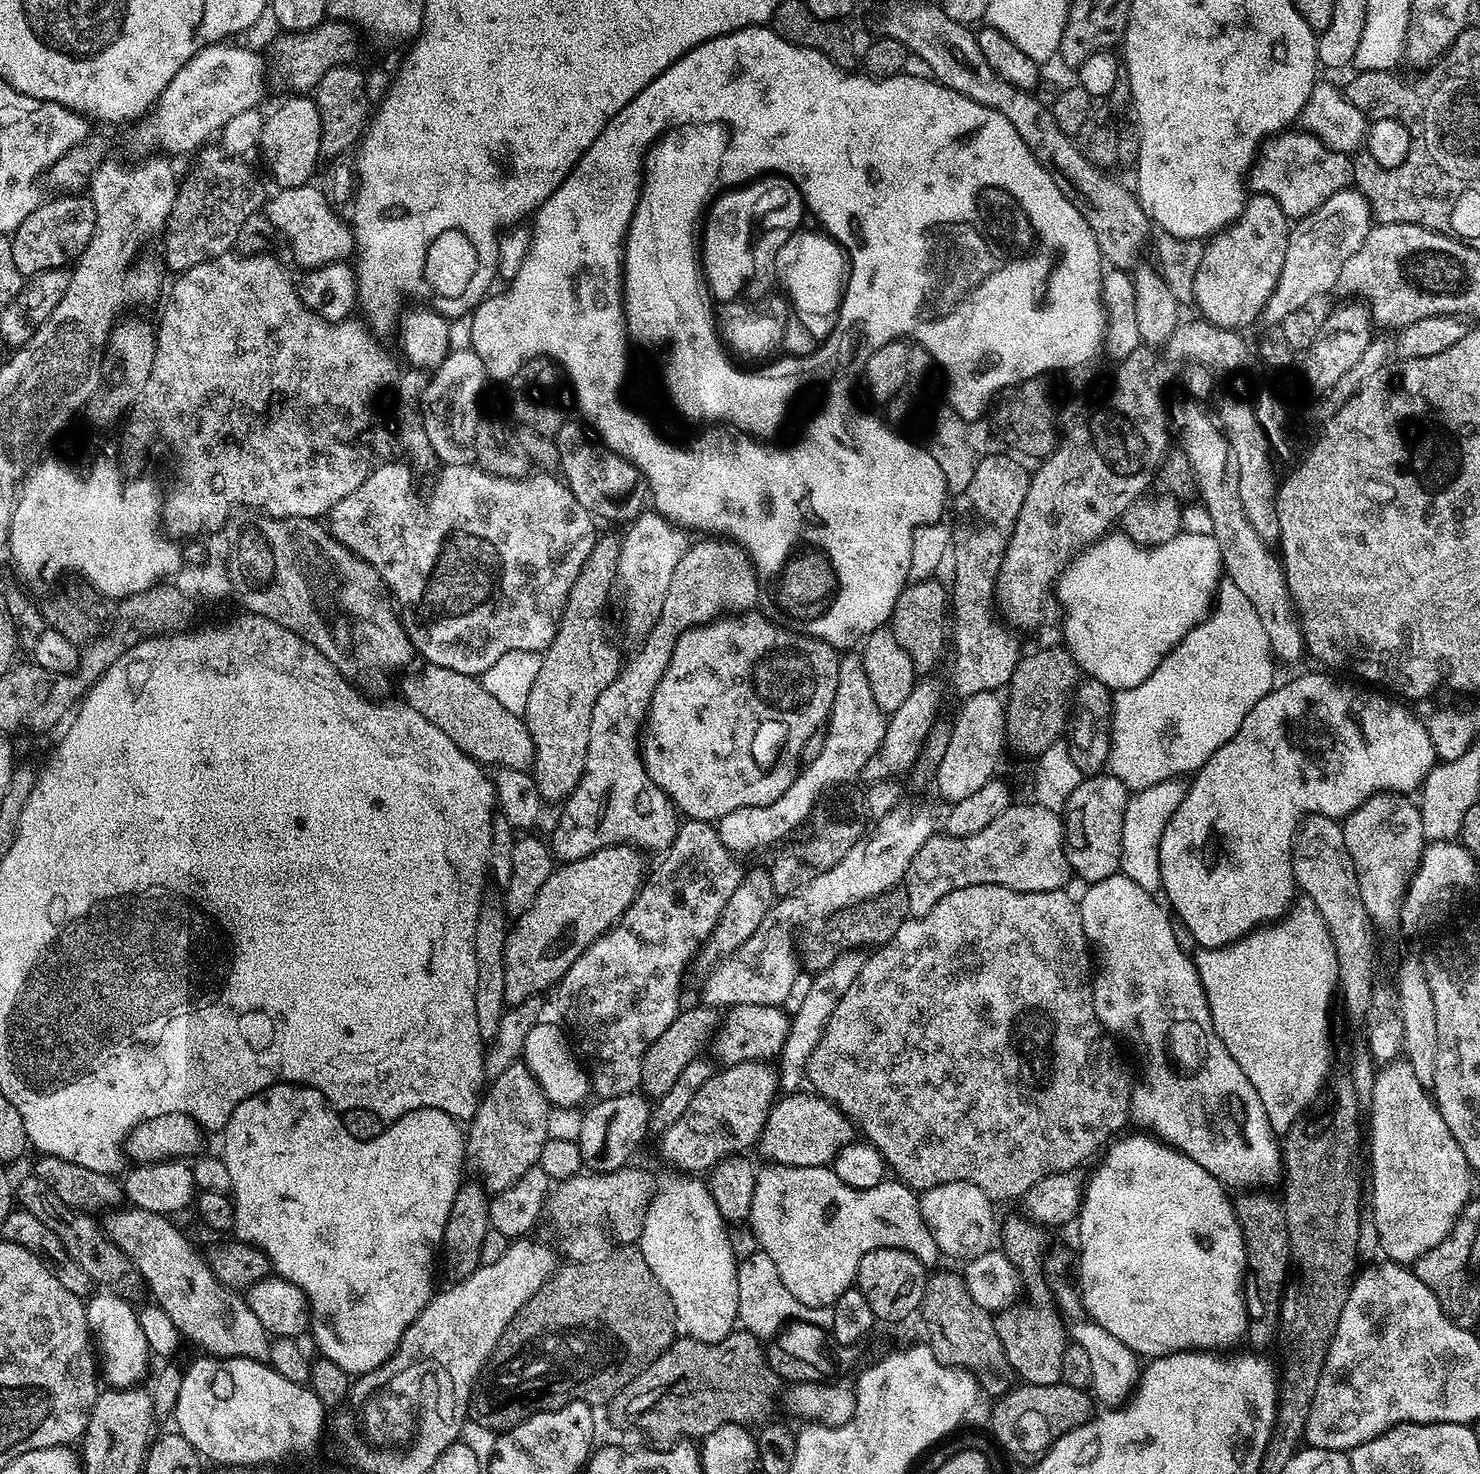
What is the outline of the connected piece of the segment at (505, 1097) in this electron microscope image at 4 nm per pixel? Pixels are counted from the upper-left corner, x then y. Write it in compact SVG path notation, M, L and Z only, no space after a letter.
M523 1062L511 1064L487 1085L486 1091L481 1095L478 1110L472 1115L466 1128L466 1160L471 1171L473 1168L480 1175L478 1180L485 1192L489 1194L502 1192L518 1182L526 1171L539 1165L544 1143L549 1139L546 1130L549 1111L548 1099L533 1078L528 1065Z

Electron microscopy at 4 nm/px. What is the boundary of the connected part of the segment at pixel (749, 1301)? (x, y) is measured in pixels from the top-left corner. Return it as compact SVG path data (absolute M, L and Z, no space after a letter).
M763 1250L755 1251L750 1253L745 1260L743 1257L736 1270L736 1277L738 1278L738 1324L743 1331L761 1338L772 1338L791 1321L804 1321L821 1326L831 1325L831 1308L811 1308L802 1302L798 1302L798 1298L794 1298L794 1294L790 1294L790 1290L786 1286L782 1286L782 1278L778 1274L778 1266L774 1262L774 1258L770 1258L770 1254L766 1254Z

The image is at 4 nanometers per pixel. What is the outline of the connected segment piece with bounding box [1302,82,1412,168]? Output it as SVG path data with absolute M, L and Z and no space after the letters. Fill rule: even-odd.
M1318 82L1314 86L1302 113L1302 124L1334 152L1355 154L1368 136L1368 152L1372 155L1369 157L1383 168L1397 168L1408 157L1412 141L1401 120L1372 120L1370 124L1369 117L1361 109L1355 108L1339 87L1335 88L1334 85L1324 82ZM1368 124L1372 126L1369 132Z

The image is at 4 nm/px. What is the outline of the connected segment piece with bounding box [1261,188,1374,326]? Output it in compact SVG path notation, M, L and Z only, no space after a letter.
M1354 188L1332 195L1310 215L1301 217L1288 234L1282 274L1261 312L1263 323L1281 325L1285 318L1303 311L1310 302L1336 288L1346 260L1361 249L1374 222L1369 202Z

